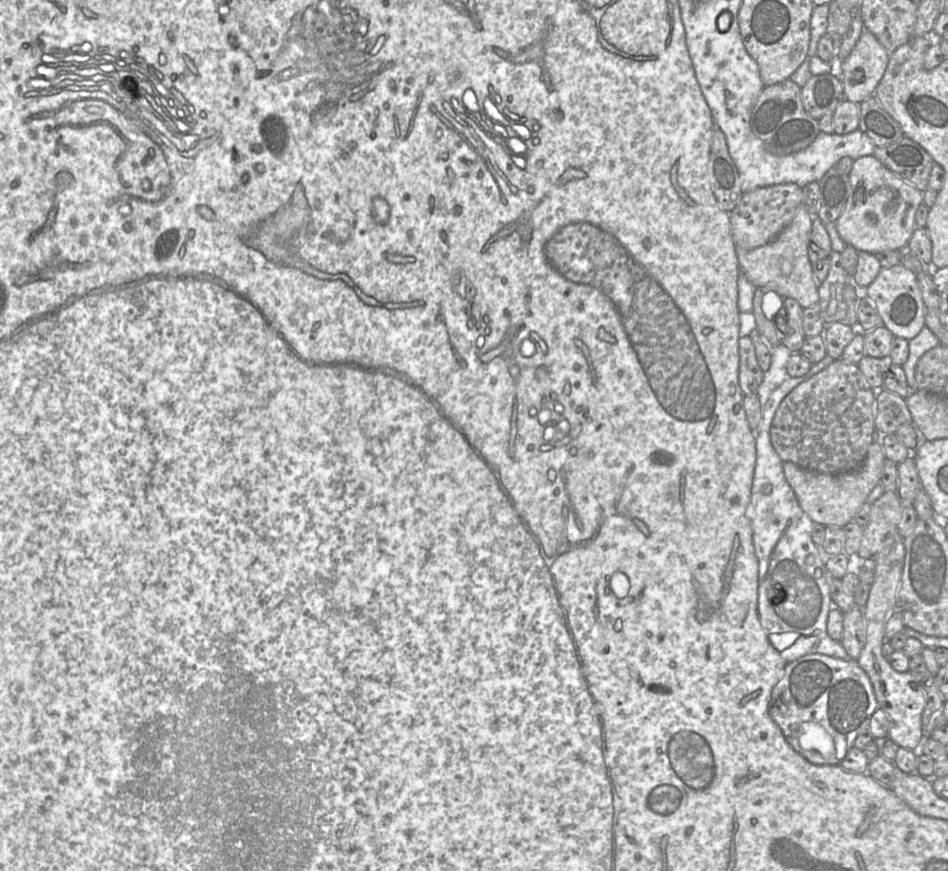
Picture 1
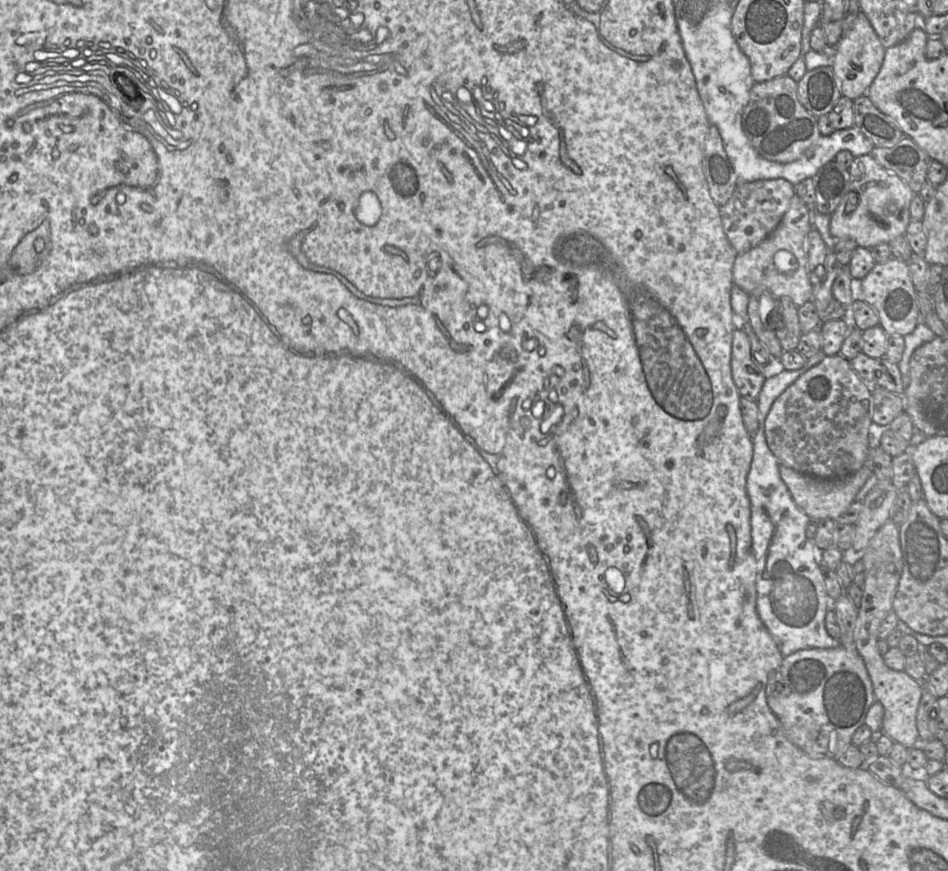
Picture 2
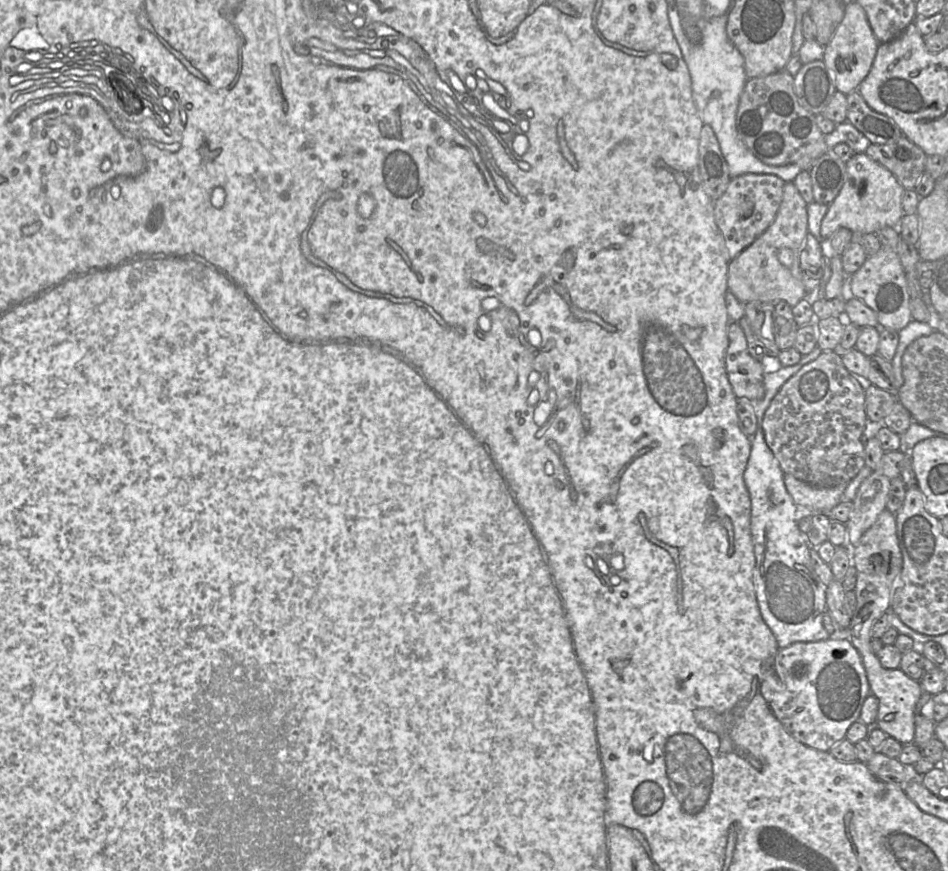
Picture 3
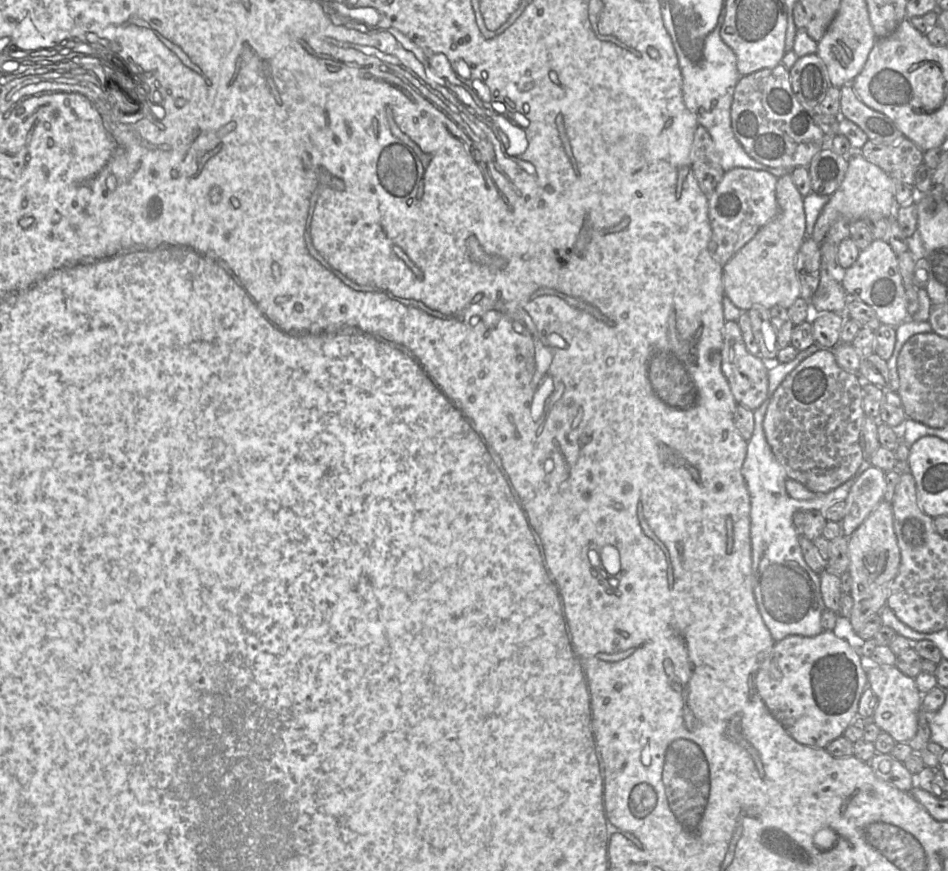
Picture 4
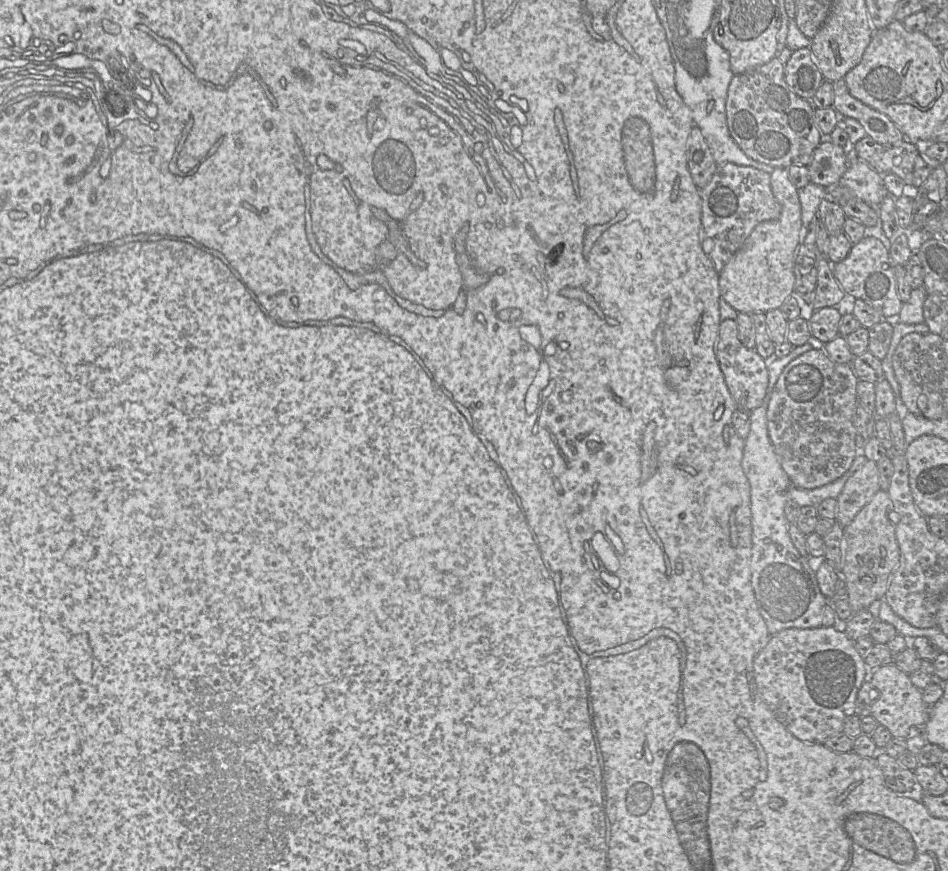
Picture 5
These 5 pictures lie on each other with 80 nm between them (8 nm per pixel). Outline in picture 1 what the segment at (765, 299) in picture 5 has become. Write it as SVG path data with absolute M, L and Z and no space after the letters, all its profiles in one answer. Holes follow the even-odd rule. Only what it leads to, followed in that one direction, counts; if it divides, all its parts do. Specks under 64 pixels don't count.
M802 205L791 223L767 244L752 250L736 245L741 272L756 288L765 286L782 298L793 298L803 309L819 302L819 283L814 277L808 254L814 217L817 216L812 216Z

